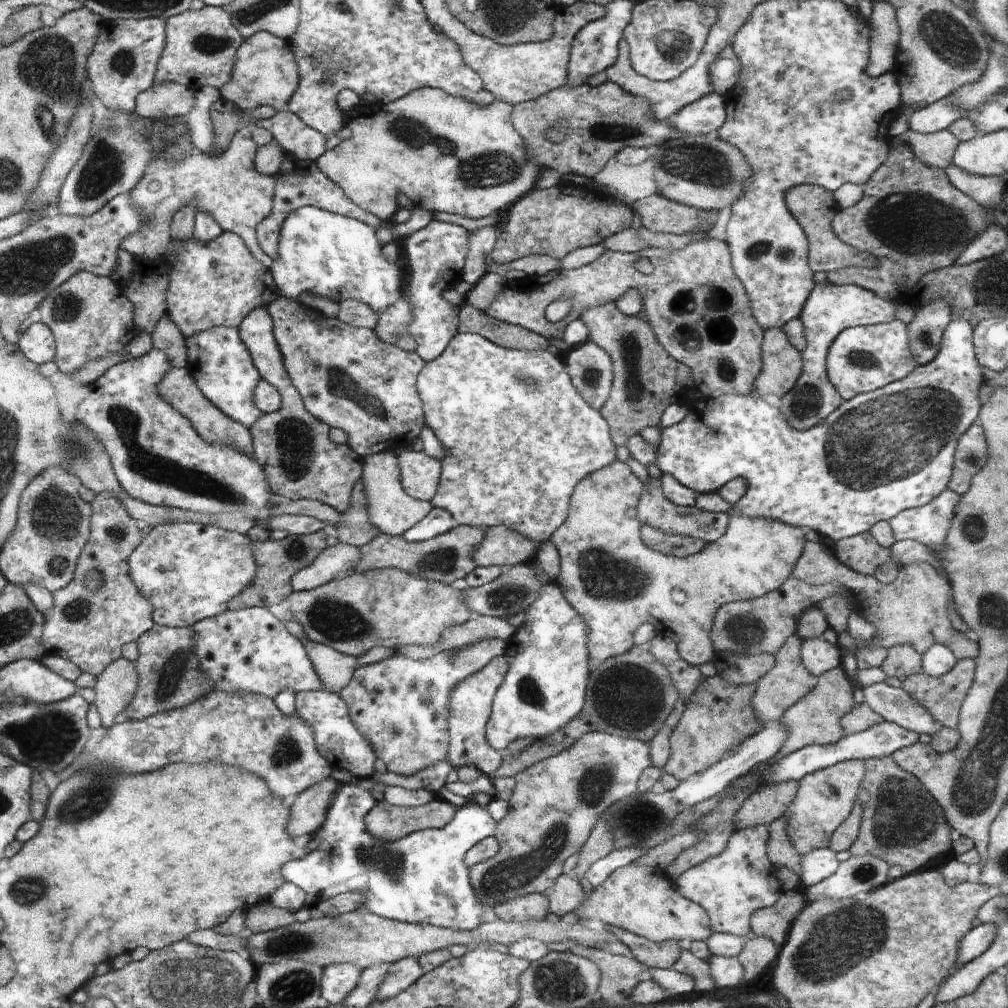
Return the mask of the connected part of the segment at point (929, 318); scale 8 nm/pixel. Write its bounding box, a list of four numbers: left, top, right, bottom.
[907,298,951,365]

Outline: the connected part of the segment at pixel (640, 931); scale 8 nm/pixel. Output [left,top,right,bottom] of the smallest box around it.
[574,863,713,945]

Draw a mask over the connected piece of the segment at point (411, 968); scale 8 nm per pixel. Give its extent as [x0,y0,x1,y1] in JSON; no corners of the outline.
[375,957,424,999]

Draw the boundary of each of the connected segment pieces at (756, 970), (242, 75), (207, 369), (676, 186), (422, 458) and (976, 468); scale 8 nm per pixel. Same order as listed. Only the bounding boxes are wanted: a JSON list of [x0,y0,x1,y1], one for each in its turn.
[[737,935,780,982],[219,31,299,112],[185,327,264,429],[654,132,753,211],[397,451,442,501],[947,422,988,494]]

